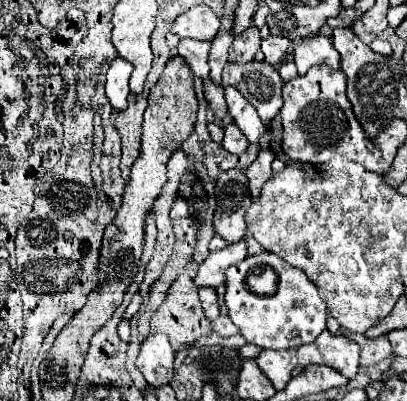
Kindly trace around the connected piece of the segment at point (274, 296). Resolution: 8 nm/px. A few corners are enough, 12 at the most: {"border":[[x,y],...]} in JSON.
{"border":[[273,252],[229,266],[227,316],[249,344],[315,342],[327,306]]}

